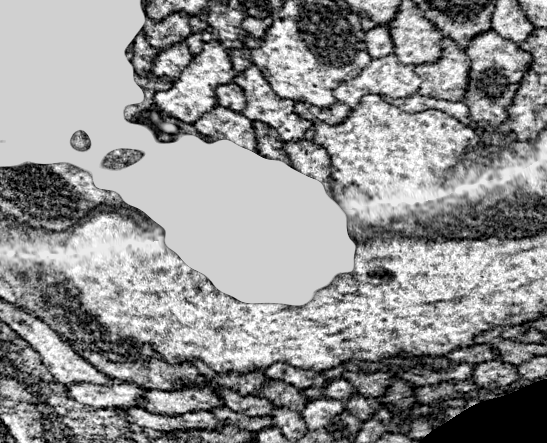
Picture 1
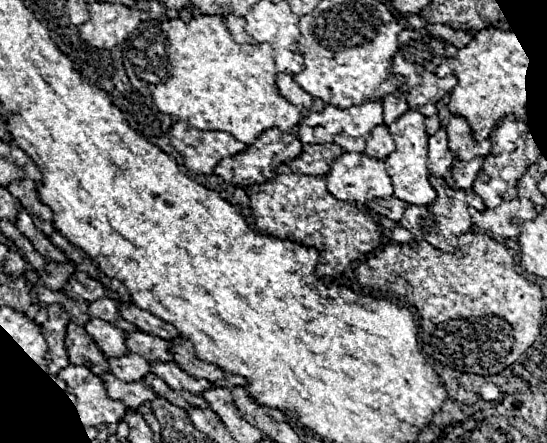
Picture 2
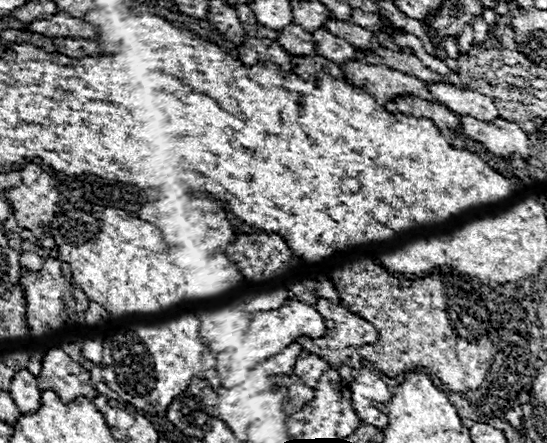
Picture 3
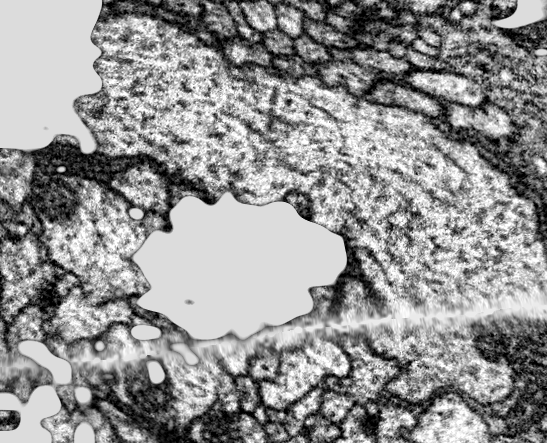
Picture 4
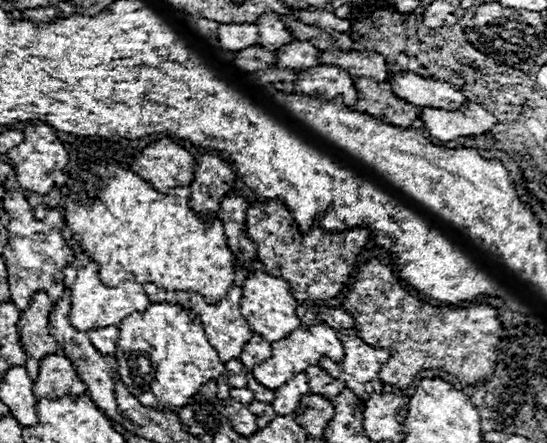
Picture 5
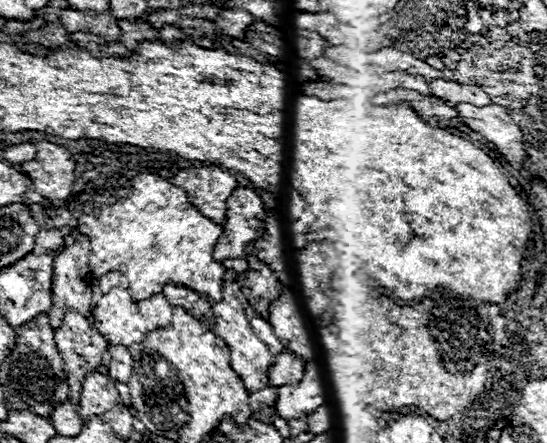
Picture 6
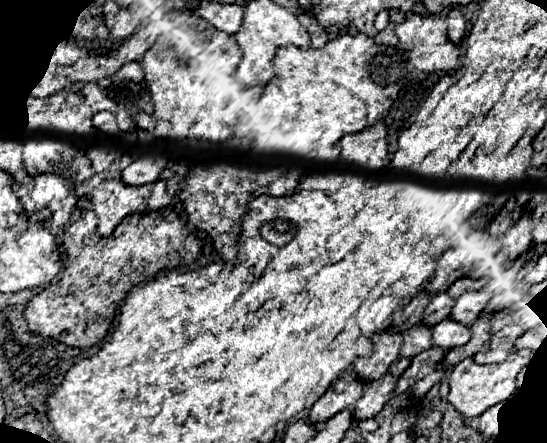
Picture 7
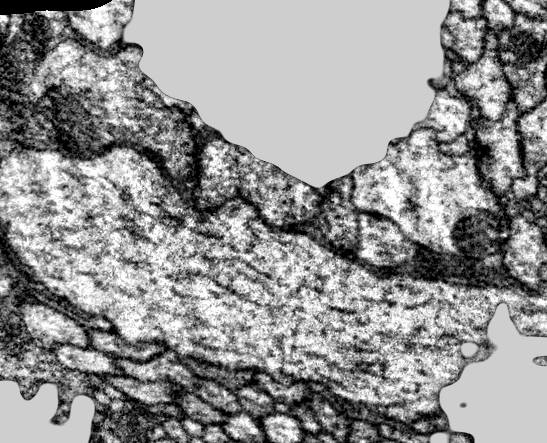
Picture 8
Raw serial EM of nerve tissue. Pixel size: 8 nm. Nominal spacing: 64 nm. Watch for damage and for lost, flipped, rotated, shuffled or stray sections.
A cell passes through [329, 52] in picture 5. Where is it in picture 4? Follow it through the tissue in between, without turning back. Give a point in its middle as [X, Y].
[377, 59]

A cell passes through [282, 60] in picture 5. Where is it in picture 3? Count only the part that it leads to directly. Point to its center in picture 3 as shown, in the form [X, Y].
[328, 45]

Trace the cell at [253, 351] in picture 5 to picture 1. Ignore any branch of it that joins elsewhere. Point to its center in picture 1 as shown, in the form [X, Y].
[230, 96]

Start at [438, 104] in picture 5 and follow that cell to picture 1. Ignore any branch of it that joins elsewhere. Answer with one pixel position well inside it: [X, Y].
[121, 394]

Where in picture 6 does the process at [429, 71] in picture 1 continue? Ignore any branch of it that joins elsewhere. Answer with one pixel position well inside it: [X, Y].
[73, 288]

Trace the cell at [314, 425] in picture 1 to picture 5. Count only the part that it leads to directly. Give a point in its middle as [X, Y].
[235, 38]

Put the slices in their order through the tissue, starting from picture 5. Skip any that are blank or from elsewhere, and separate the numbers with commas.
5, 7, 4, 3, 8, 6, 2, 1

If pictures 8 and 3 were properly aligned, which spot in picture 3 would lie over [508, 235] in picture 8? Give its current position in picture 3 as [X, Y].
[49, 219]

